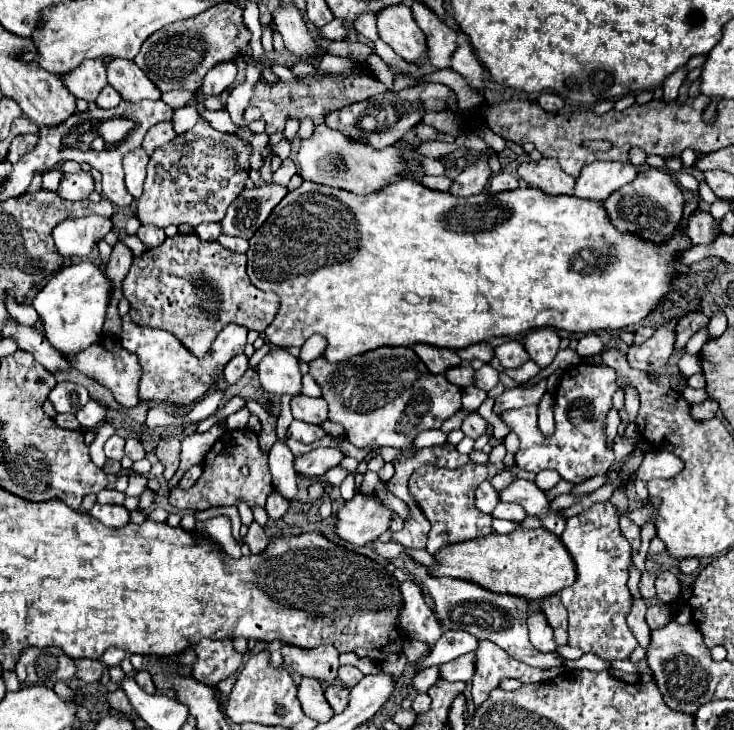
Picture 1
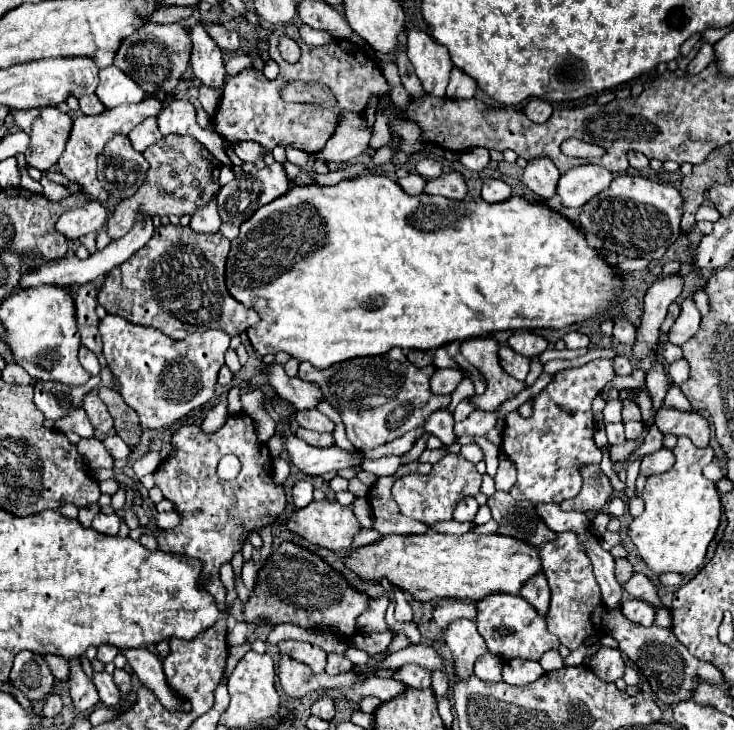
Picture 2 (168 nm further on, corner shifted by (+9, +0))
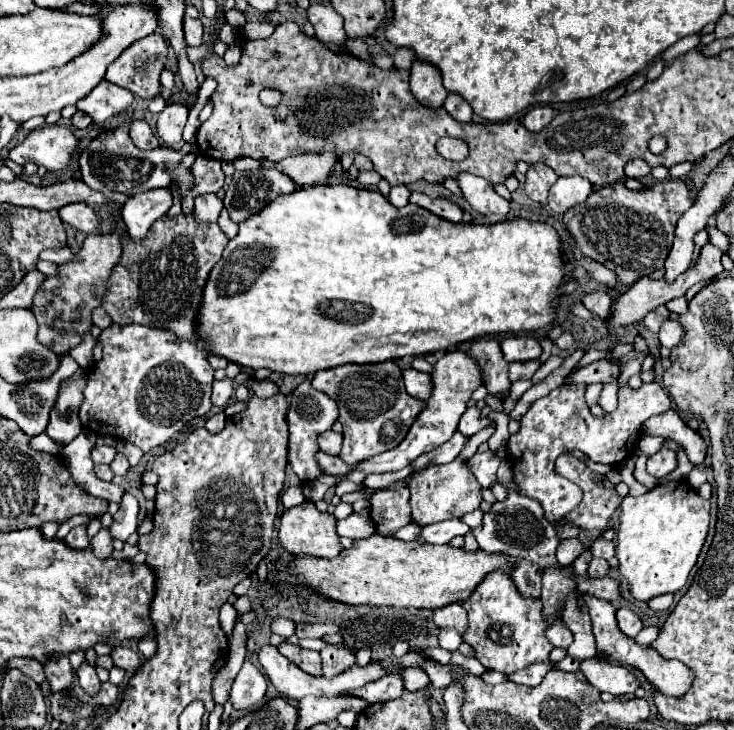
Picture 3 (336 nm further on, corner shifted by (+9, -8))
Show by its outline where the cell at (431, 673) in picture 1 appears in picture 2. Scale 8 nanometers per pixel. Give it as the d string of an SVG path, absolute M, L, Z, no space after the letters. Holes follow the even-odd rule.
M371 676L361 686L355 686L353 690L349 690L347 698L353 700L353 702L359 702L365 696L377 696L377 698L381 698L381 700L387 702L391 698L397 698L405 690L407 690L407 686L403 686L403 682L399 682L399 680L383 680L383 678Z

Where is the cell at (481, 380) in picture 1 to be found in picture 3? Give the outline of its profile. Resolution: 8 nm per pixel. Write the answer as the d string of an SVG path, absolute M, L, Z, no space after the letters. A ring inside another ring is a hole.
M403 370L403 382L407 394L419 400L427 400L431 396L431 376L419 370Z

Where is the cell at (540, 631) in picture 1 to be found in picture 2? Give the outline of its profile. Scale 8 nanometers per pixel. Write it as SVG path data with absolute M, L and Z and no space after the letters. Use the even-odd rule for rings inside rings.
M491 594L477 602L479 614L477 614L477 628L479 634L485 638L489 652L497 656L505 656L505 660L511 658L527 658L527 660L539 660L543 652L557 650L561 642L547 632L545 618L537 614L533 606L529 606L521 596L511 594Z

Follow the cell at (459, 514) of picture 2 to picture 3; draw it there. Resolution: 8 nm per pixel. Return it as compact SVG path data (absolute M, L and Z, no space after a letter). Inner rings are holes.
M453 518L453 520L421 526L417 542L423 542L423 544L449 544L455 536L465 536L467 532L469 532L469 526L465 522Z

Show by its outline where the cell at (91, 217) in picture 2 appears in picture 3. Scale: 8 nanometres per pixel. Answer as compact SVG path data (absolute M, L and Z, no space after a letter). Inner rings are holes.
M67 204L59 210L59 216L65 224L69 224L85 234L93 232L99 226L99 220L97 220L93 208L87 204Z

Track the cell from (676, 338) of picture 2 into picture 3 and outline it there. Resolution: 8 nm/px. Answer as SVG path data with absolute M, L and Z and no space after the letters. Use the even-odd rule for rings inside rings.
M667 320L659 328L659 342L661 342L661 346L673 348L673 346L677 346L681 342L681 338L683 338L683 330L681 330L677 320Z

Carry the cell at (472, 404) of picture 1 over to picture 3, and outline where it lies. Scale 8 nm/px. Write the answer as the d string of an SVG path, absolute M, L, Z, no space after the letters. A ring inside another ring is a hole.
M481 338L471 344L471 356L479 362L483 370L483 384L489 390L489 394L505 392L509 390L511 382L507 378L509 364L503 358L503 352L499 348L499 342L495 338Z

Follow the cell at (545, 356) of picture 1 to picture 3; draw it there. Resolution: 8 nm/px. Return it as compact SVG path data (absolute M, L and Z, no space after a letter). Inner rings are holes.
M511 336L501 342L501 350L507 362L525 362L541 356L541 346L531 336Z

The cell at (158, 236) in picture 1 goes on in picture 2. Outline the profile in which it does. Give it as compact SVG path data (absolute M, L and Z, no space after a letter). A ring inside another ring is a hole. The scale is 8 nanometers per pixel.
M139 218L139 222L133 226L133 230L129 234L125 234L123 238L119 238L119 242L111 242L109 246L105 246L103 250L97 250L95 254L91 254L85 260L81 260L77 256L67 256L67 258L61 258L61 260L51 260L47 264L43 264L39 270L23 276L21 278L21 288L31 288L31 286L39 286L39 284L61 284L61 286L79 284L81 286L85 282L91 282L97 276L107 274L115 266L127 262L139 248L143 248L149 242L149 238L153 236L153 232L155 232L155 228L151 224L151 218Z

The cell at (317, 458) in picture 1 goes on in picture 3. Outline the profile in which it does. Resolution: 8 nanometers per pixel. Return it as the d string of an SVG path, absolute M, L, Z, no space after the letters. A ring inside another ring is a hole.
M451 350L435 362L433 372L431 372L431 384L433 384L431 398L425 400L425 408L421 410L417 422L411 426L411 430L407 432L405 440L397 448L387 450L383 454L377 454L371 460L357 464L355 470L363 470L367 474L383 474L383 472L401 470L401 468L409 466L421 454L427 454L427 452L435 450L437 446L441 446L443 442L447 442L457 432L459 418L467 410L467 402L471 400L471 394L483 384L481 368L475 362L475 358L471 358L469 352Z

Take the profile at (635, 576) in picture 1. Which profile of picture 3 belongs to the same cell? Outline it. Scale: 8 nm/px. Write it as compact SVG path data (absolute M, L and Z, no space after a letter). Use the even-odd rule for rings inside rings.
M641 434L641 438L637 440L635 452L637 454L645 454L645 456L653 456L665 442L667 438L659 438L659 436L649 436L649 434Z

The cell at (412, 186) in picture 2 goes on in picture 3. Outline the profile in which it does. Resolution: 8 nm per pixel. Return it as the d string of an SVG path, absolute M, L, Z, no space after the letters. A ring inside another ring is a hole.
M395 186L395 188L391 188L387 200L389 200L395 208L401 208L401 206L407 206L407 204L409 204L409 194L411 194L411 192L407 190L407 186Z

